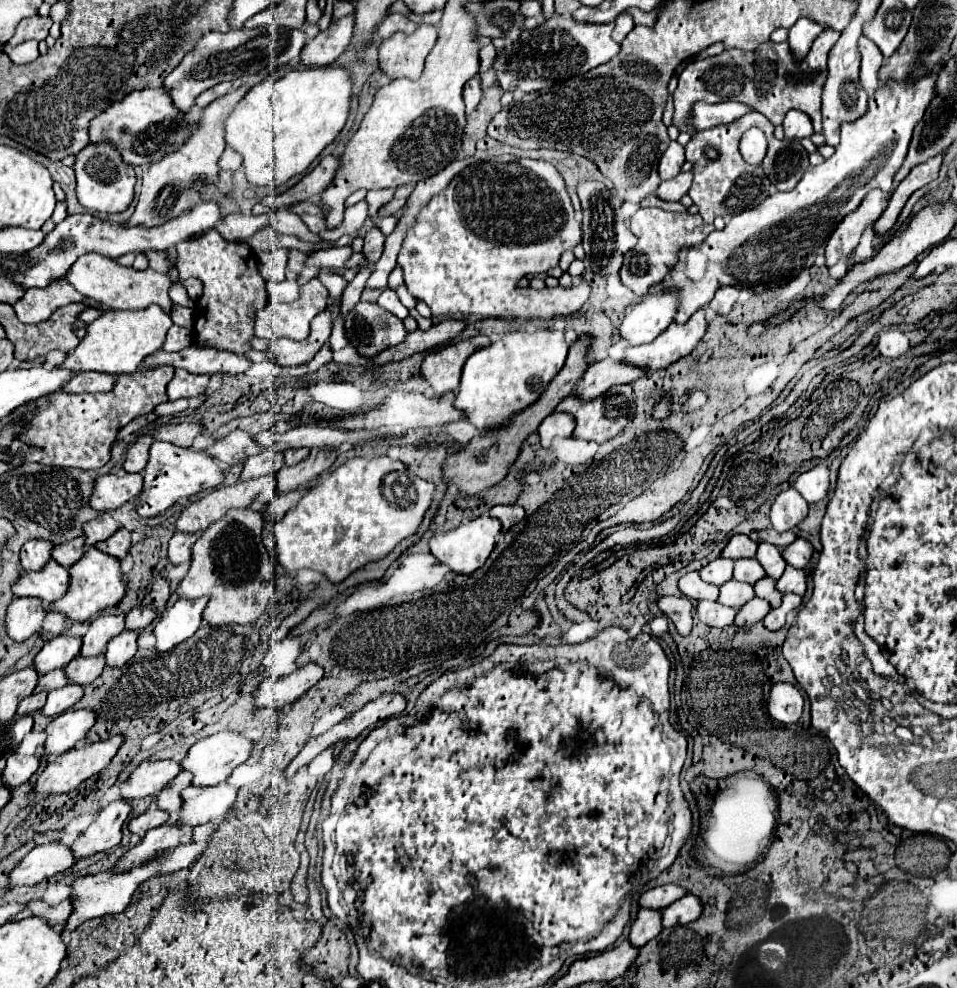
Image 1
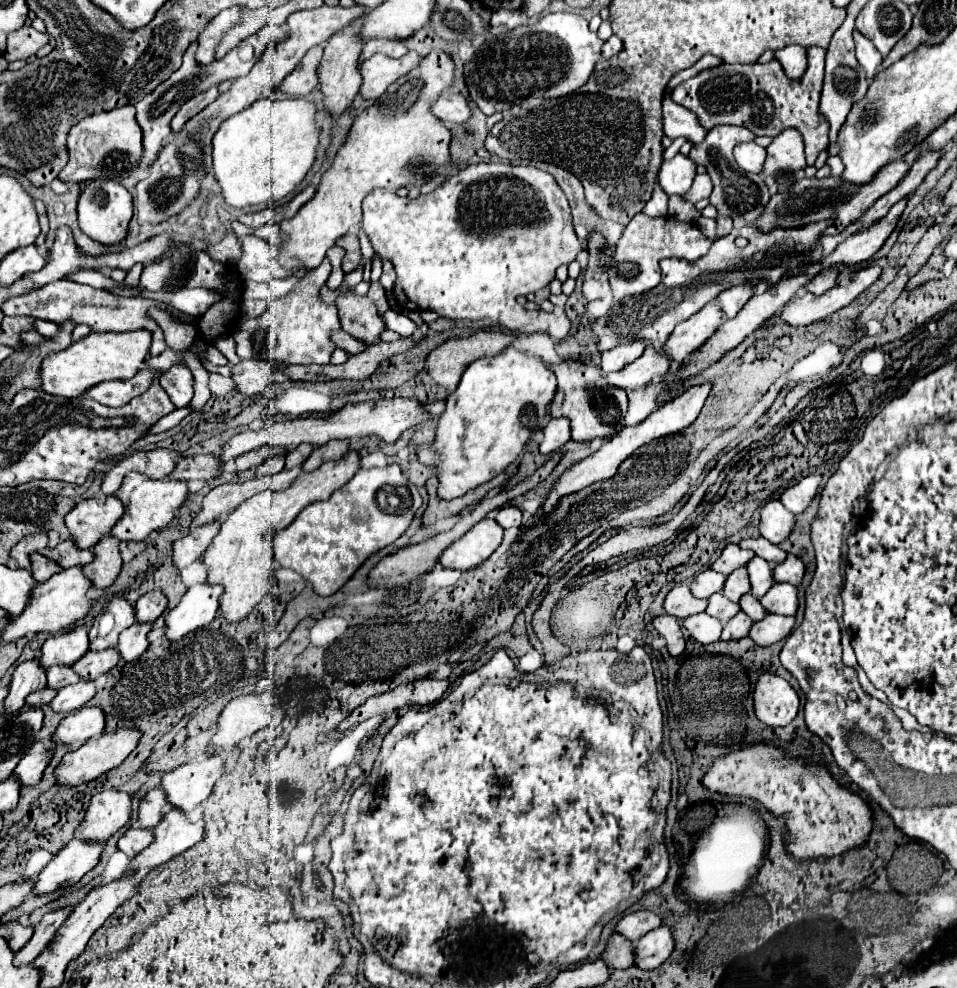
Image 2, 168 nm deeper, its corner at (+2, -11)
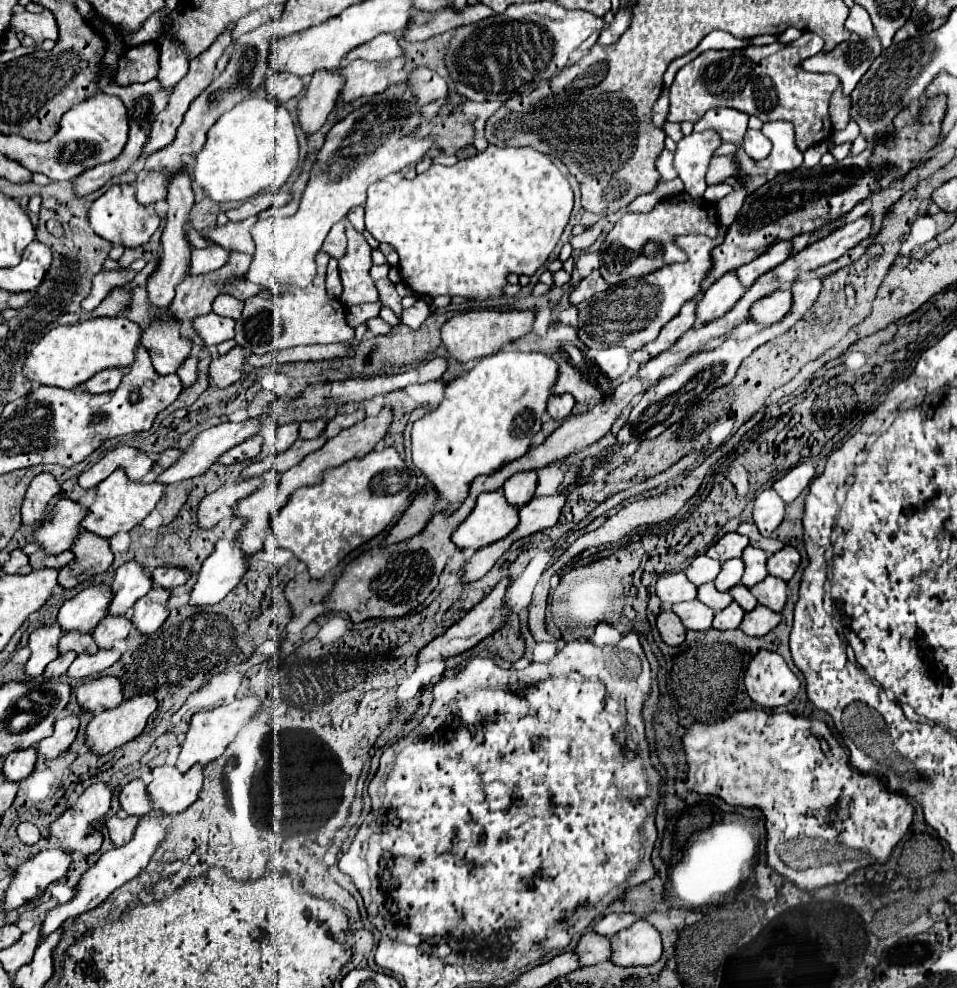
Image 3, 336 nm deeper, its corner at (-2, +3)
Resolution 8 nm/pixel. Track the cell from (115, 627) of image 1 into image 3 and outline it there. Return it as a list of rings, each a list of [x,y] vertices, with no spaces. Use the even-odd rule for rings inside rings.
[[[136,562],[120,566],[110,584],[112,602],[106,608],[108,616],[126,616],[126,612],[152,588],[150,576],[144,574],[144,568]]]

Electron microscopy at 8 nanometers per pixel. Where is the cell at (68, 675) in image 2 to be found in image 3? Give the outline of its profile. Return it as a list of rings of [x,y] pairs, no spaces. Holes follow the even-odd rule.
[[[64,634],[60,638],[60,654],[66,654],[66,652],[76,652],[76,654],[84,654],[84,652],[90,652],[90,654],[96,654],[98,646],[96,642],[92,640],[92,634]]]

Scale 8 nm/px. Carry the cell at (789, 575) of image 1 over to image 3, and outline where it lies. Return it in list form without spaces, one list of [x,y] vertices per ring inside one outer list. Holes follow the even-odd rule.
[[[768,576],[760,584],[752,586],[750,592],[756,596],[758,604],[770,610],[782,610],[786,604],[786,582],[780,578]]]

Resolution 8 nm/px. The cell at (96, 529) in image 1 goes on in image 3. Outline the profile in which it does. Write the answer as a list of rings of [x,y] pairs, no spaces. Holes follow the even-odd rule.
[[[42,550],[30,554],[30,564],[34,566],[34,570],[38,568],[62,568],[68,562],[72,562],[72,552],[64,552],[64,554],[44,554]]]

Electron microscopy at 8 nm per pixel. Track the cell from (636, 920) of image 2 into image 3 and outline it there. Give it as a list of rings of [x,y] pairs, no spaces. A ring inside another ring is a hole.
[[[610,912],[610,914],[606,914],[596,926],[594,926],[594,930],[598,932],[598,934],[602,934],[602,936],[616,936],[620,930],[624,930],[624,928],[628,928],[628,926],[632,926],[634,922],[638,922],[640,920],[640,916],[636,916],[636,914],[616,914],[616,912]]]

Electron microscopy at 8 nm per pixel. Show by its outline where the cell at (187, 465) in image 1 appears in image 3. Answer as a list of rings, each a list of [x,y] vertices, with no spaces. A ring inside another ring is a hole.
[[[116,470],[116,474],[110,474],[96,488],[98,488],[98,498],[90,506],[88,516],[82,520],[82,528],[88,532],[94,532],[98,536],[110,538],[122,530],[132,530],[134,526],[142,524],[142,520],[160,502],[160,498],[164,496],[168,486],[160,486],[160,482],[132,482],[124,474],[124,470]]]

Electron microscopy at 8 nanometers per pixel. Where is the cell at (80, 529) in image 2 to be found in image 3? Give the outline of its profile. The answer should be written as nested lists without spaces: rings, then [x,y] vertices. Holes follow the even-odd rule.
[[[60,498],[52,510],[52,514],[46,516],[42,526],[34,532],[36,542],[42,544],[42,548],[50,554],[60,554],[64,550],[72,548],[72,542],[84,532],[80,530],[80,518],[84,518],[86,506],[82,506],[76,500]]]

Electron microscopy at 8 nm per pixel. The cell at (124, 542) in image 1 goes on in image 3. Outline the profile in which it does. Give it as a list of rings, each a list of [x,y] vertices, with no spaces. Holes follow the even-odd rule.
[[[82,534],[72,546],[72,552],[76,558],[60,570],[58,578],[64,588],[74,588],[98,574],[104,574],[114,562],[108,538],[96,538],[96,534]]]

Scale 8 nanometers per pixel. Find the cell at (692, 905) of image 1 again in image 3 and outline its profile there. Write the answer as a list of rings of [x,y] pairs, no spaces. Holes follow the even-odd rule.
[[[646,920],[620,930],[612,938],[612,962],[618,966],[652,966],[662,956],[662,936]]]

